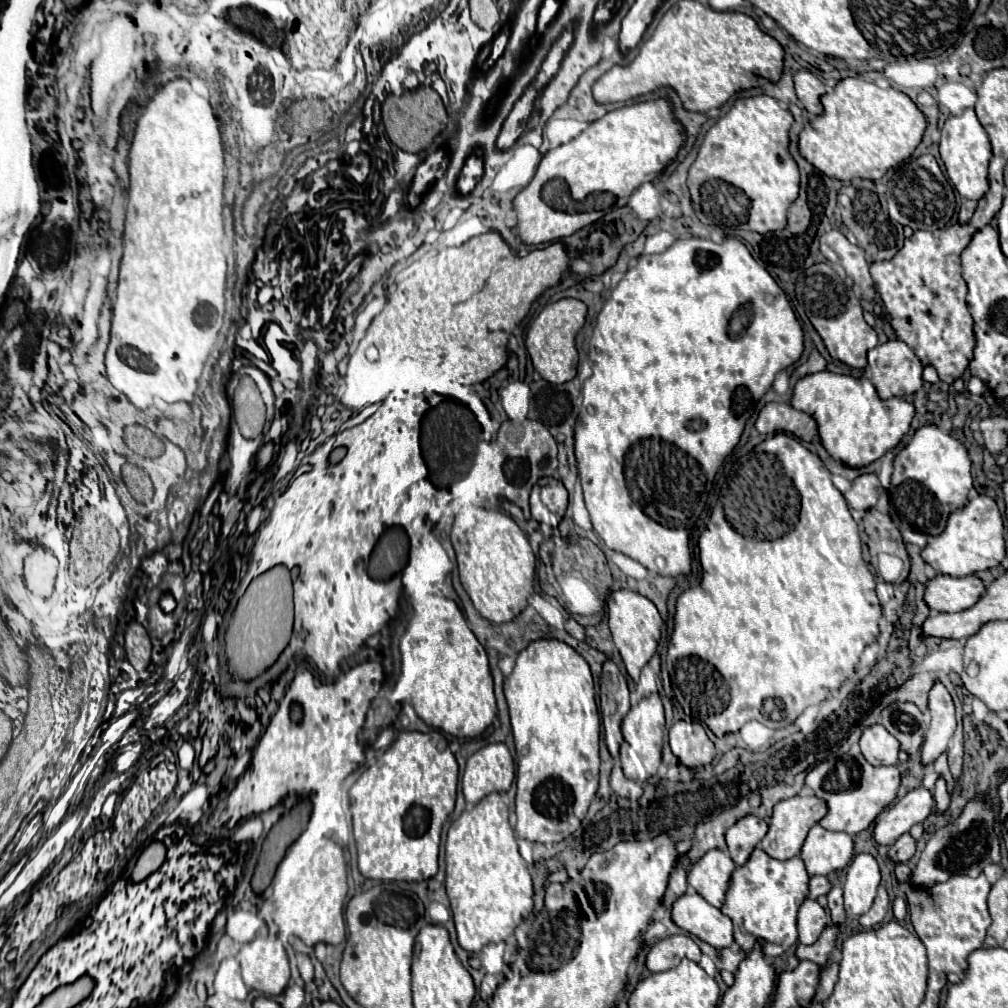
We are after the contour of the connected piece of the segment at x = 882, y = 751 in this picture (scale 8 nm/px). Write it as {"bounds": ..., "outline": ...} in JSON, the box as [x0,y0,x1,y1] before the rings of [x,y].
{"bounds":[860,724,898,766],"outline":[[[872,724],[864,728],[860,736],[860,750],[864,758],[874,766],[894,766],[898,764],[898,740],[882,726]]]}

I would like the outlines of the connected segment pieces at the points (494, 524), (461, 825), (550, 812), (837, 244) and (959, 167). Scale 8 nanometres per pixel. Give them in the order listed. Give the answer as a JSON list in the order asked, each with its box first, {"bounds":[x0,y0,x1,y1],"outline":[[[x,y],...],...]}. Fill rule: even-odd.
[{"bounds":[450,506,536,624],"outline":[[[470,506],[456,516],[450,540],[456,552],[460,582],[474,602],[474,608],[494,624],[516,618],[532,594],[536,568],[534,552],[516,522],[502,512]]]},{"bounds":[446,792,534,952],"outline":[[[498,792],[488,794],[450,824],[446,836],[446,894],[458,942],[466,952],[478,952],[490,942],[506,940],[518,922],[530,914],[534,906],[532,878],[518,852],[508,824],[508,808]]]},{"bounds":[504,638,600,844],"outline":[[[540,638],[528,644],[528,648],[524,648],[522,652],[518,652],[516,658],[516,666],[512,670],[512,674],[504,680],[504,696],[508,702],[508,710],[510,710],[510,722],[512,722],[512,734],[514,734],[514,744],[516,744],[516,834],[518,838],[530,840],[530,842],[540,842],[540,844],[548,844],[548,842],[558,842],[558,832],[564,836],[570,836],[572,832],[576,832],[580,828],[582,818],[588,812],[588,806],[598,790],[598,766],[600,766],[600,758],[598,758],[598,744],[600,744],[600,712],[596,706],[596,696],[594,696],[594,682],[592,682],[592,674],[590,674],[590,666],[588,662],[566,642],[560,642],[556,638]],[[552,760],[558,760],[558,766],[552,766]]]},{"bounds":[820,230,874,300],"outline":[[[830,230],[820,236],[820,252],[832,262],[832,264],[842,264],[846,274],[854,280],[860,282],[862,286],[862,298],[872,300],[874,298],[874,286],[872,278],[868,272],[868,262],[864,258],[864,250],[850,244],[848,238],[840,230]]]},{"bounds":[940,108,992,200],"outline":[[[966,108],[962,114],[952,114],[944,122],[940,138],[940,158],[954,188],[960,192],[962,198],[980,200],[988,192],[988,162],[992,158],[992,148],[986,130],[976,118],[974,108]]]}]

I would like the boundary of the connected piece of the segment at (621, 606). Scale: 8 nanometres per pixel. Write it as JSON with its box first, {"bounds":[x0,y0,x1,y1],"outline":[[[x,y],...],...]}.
{"bounds":[608,590,662,682],"outline":[[[614,590],[608,600],[608,626],[614,638],[614,644],[626,664],[626,670],[630,674],[630,678],[634,682],[638,682],[640,670],[644,664],[648,664],[648,660],[652,658],[652,654],[658,648],[658,638],[660,638],[660,626],[662,626],[662,618],[656,610],[656,606],[642,594],[632,592],[632,590]]]}

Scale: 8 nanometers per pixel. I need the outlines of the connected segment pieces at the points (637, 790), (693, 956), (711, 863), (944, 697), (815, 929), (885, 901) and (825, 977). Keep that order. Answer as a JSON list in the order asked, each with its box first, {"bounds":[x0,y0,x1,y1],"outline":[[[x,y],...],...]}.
[{"bounds":[610,760,642,804],"outline":[[[618,760],[614,762],[612,774],[610,774],[610,786],[612,786],[612,790],[614,790],[618,796],[628,798],[632,804],[634,804],[634,800],[638,800],[638,798],[642,796],[640,784],[636,784],[634,780],[628,780],[628,778],[622,774],[622,768],[620,768],[620,762],[618,762]]]},{"bounds":[646,934,702,972],"outline":[[[676,934],[676,936],[668,936],[668,938],[656,942],[650,948],[650,952],[646,956],[646,968],[650,972],[664,972],[668,968],[678,966],[682,958],[690,958],[690,960],[698,962],[700,956],[702,956],[702,952],[690,936]]]},{"bounds":[688,850,736,908],"outline":[[[722,850],[706,852],[698,862],[692,864],[688,872],[688,884],[712,906],[720,908],[724,902],[724,892],[736,864]]]},{"bounds":[922,680,956,764],"outline":[[[936,680],[930,690],[928,710],[930,710],[932,722],[926,732],[924,744],[922,744],[922,764],[930,764],[938,758],[938,754],[946,752],[948,740],[952,738],[952,734],[956,730],[954,702],[952,702],[950,692],[946,690],[946,686],[940,680]]]},{"bounds":[798,900,830,944],"outline":[[[806,900],[798,912],[798,942],[800,944],[814,944],[830,922],[830,916],[816,900]]]},{"bounds":[858,888,890,928],"outline":[[[878,888],[878,896],[876,896],[872,908],[870,908],[866,914],[862,914],[862,916],[858,918],[858,922],[860,922],[864,928],[874,928],[874,926],[878,926],[878,924],[884,920],[888,908],[890,908],[888,892],[886,892],[884,888]]]},{"bounds":[814,962,838,1002],"outline":[[[832,962],[832,964],[820,974],[820,982],[818,982],[818,988],[816,988],[816,994],[814,994],[814,1002],[824,1002],[824,1000],[832,994],[836,980],[838,980],[838,964]]]}]

